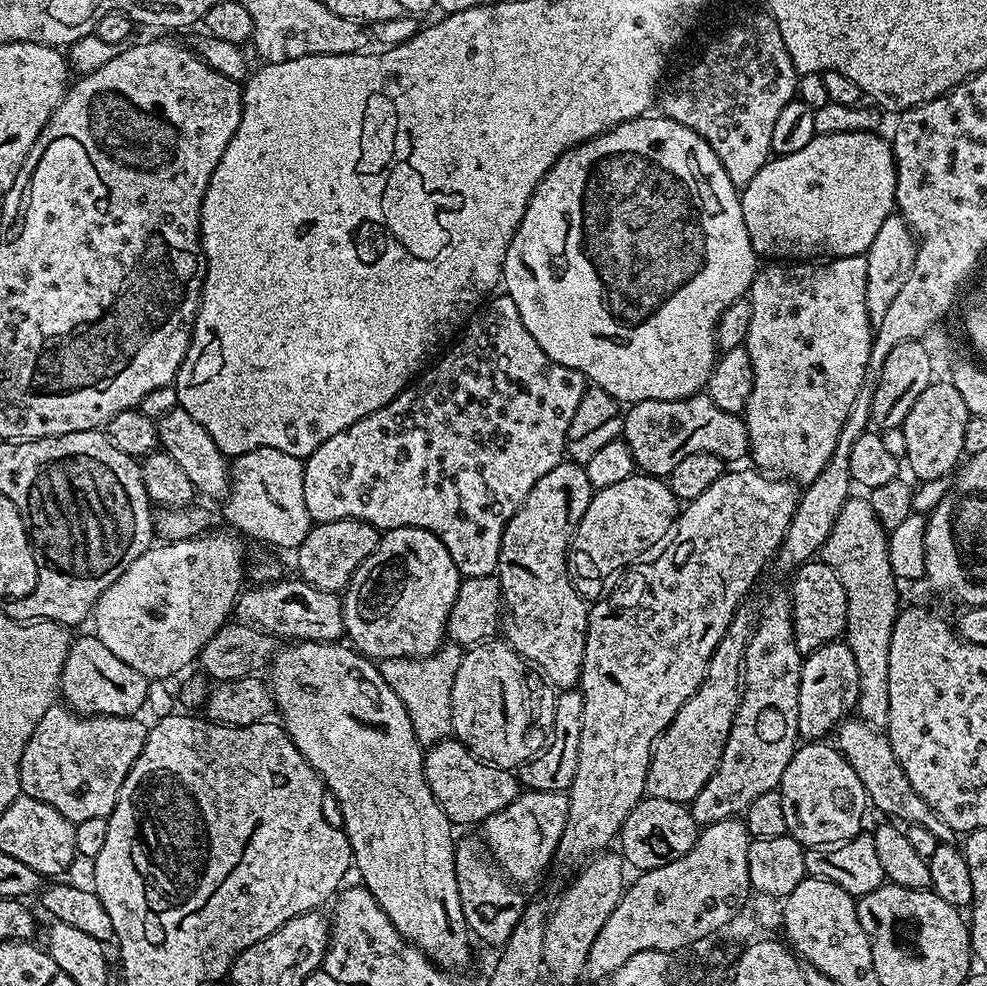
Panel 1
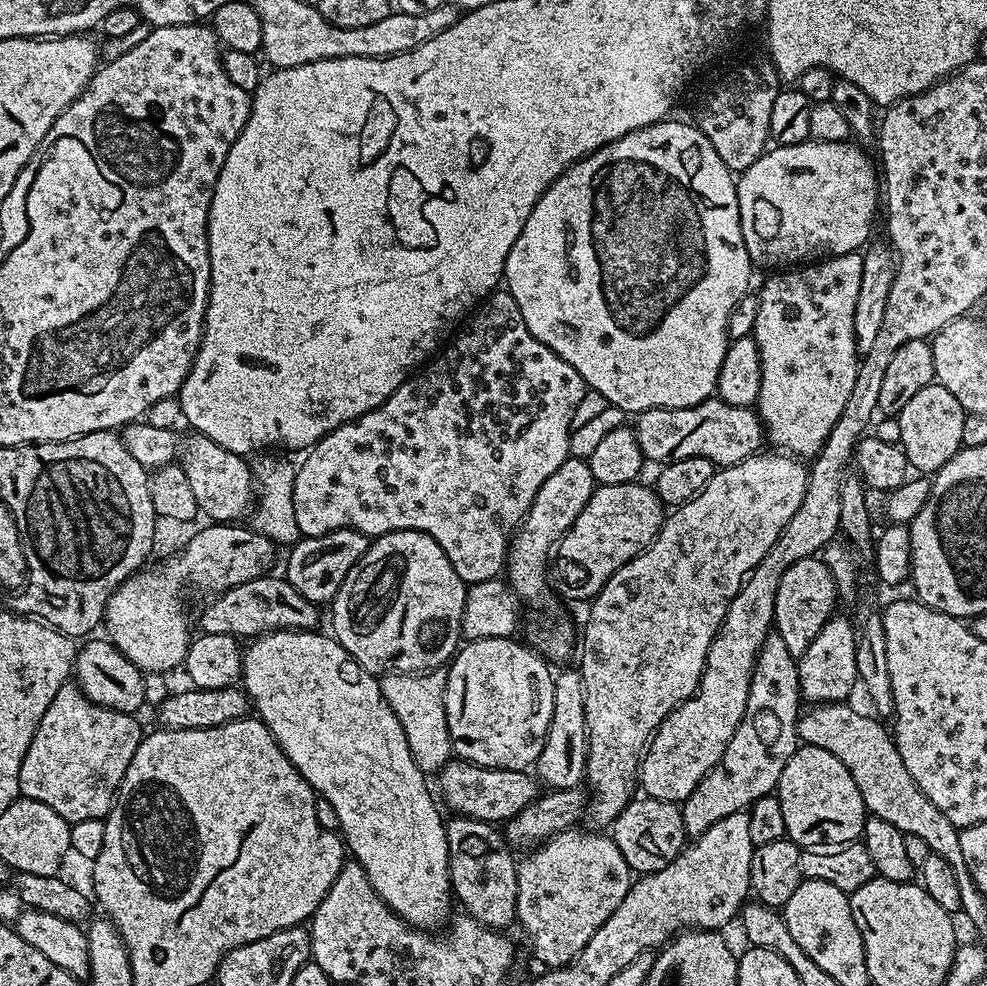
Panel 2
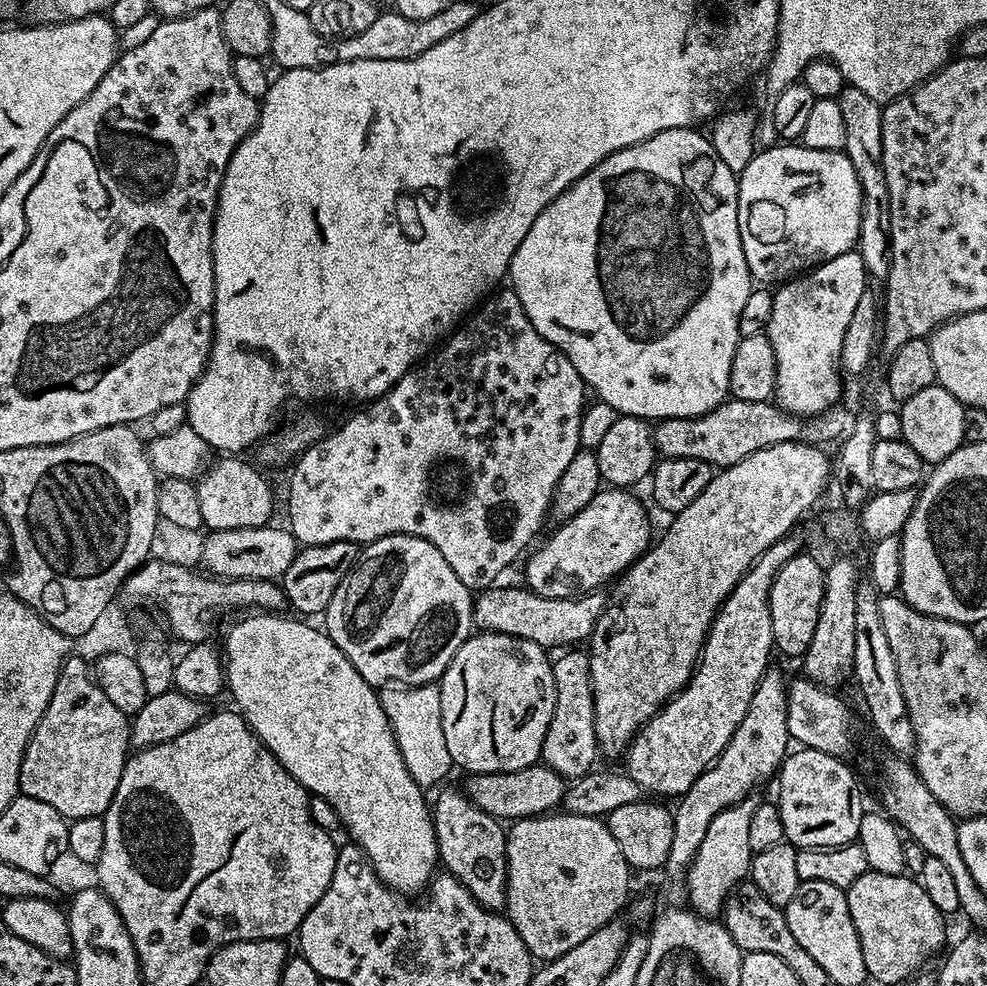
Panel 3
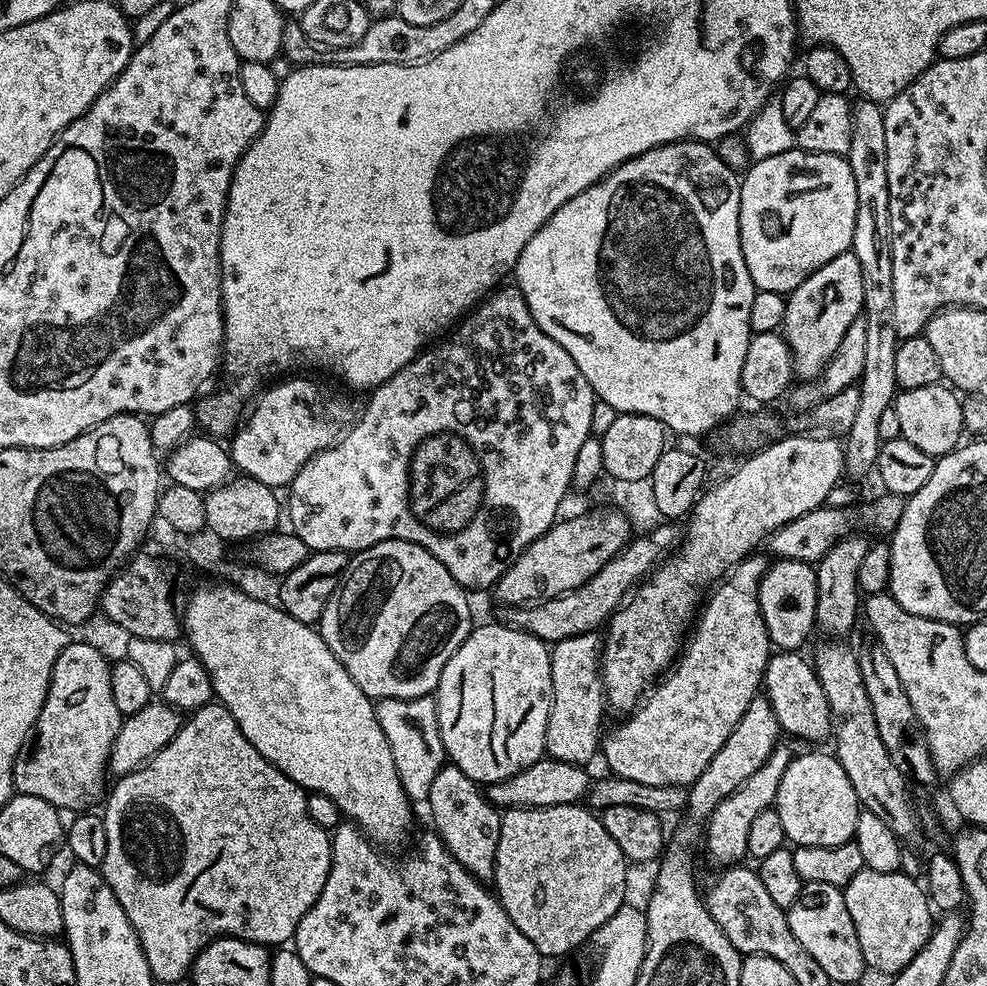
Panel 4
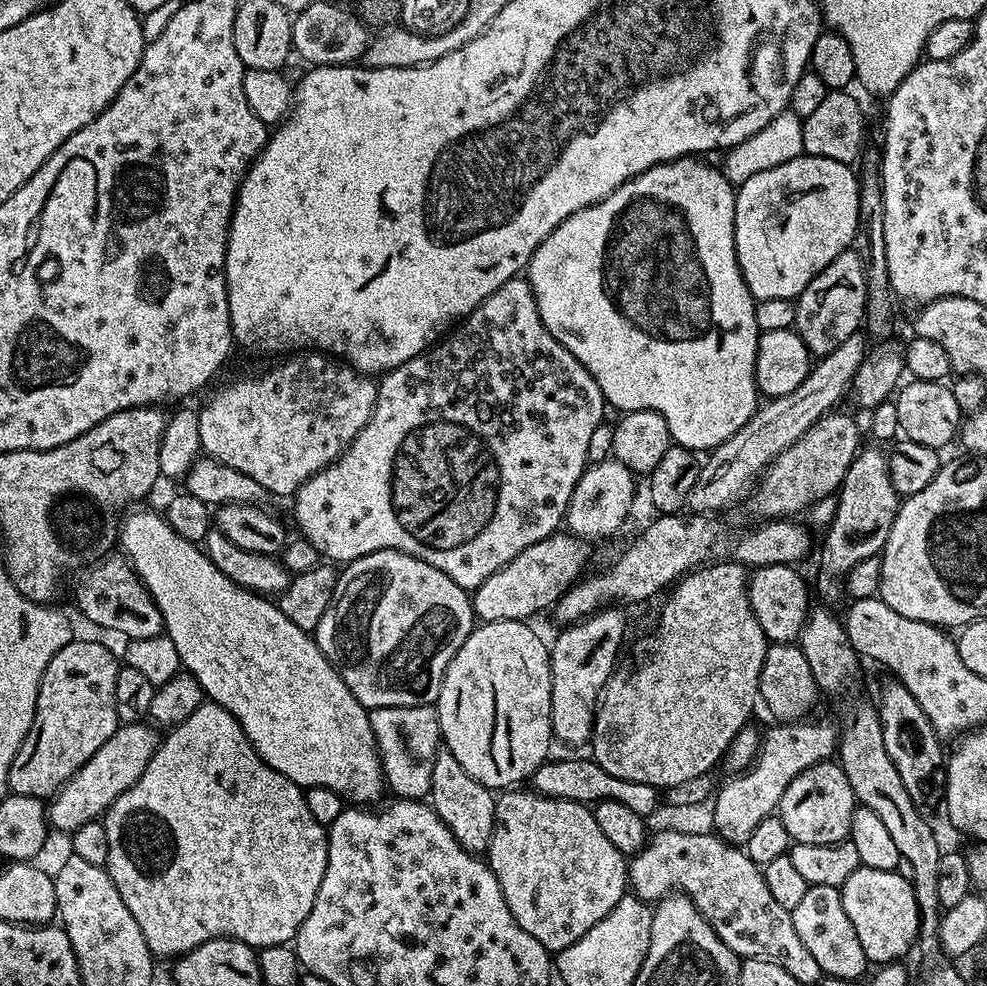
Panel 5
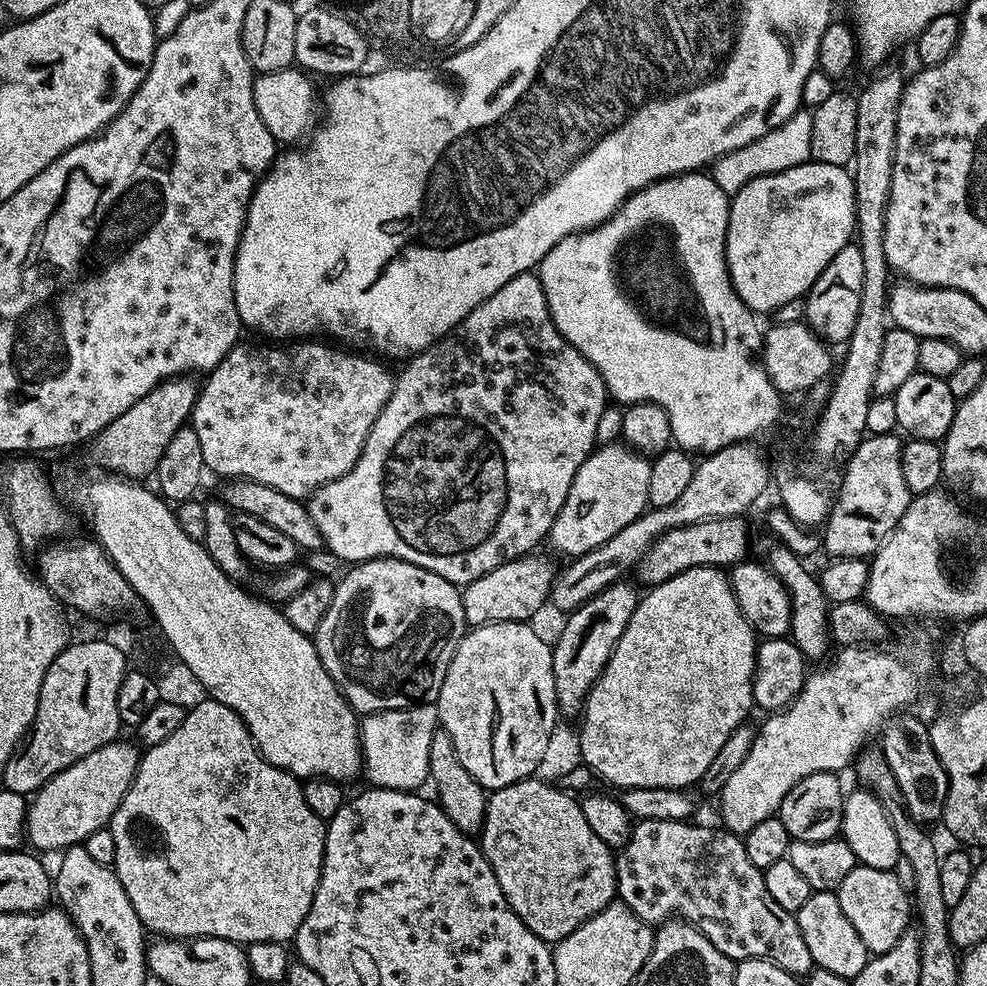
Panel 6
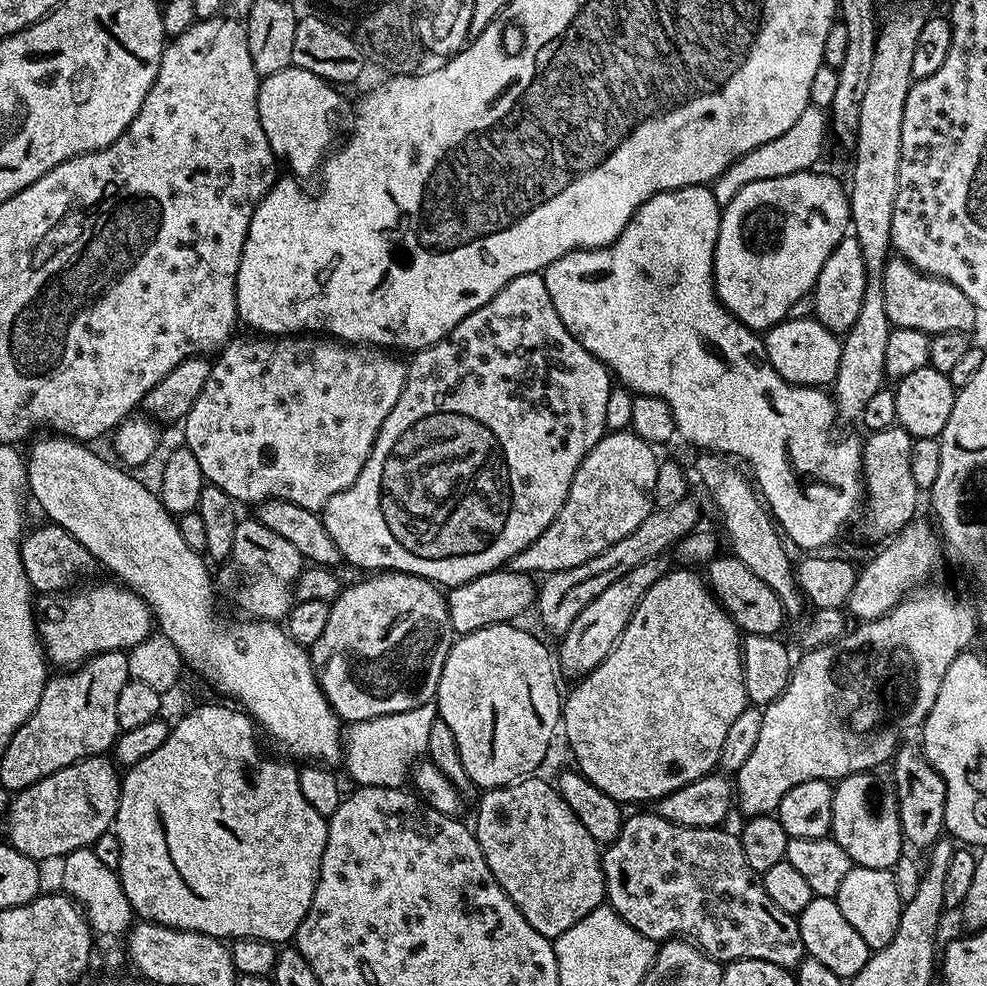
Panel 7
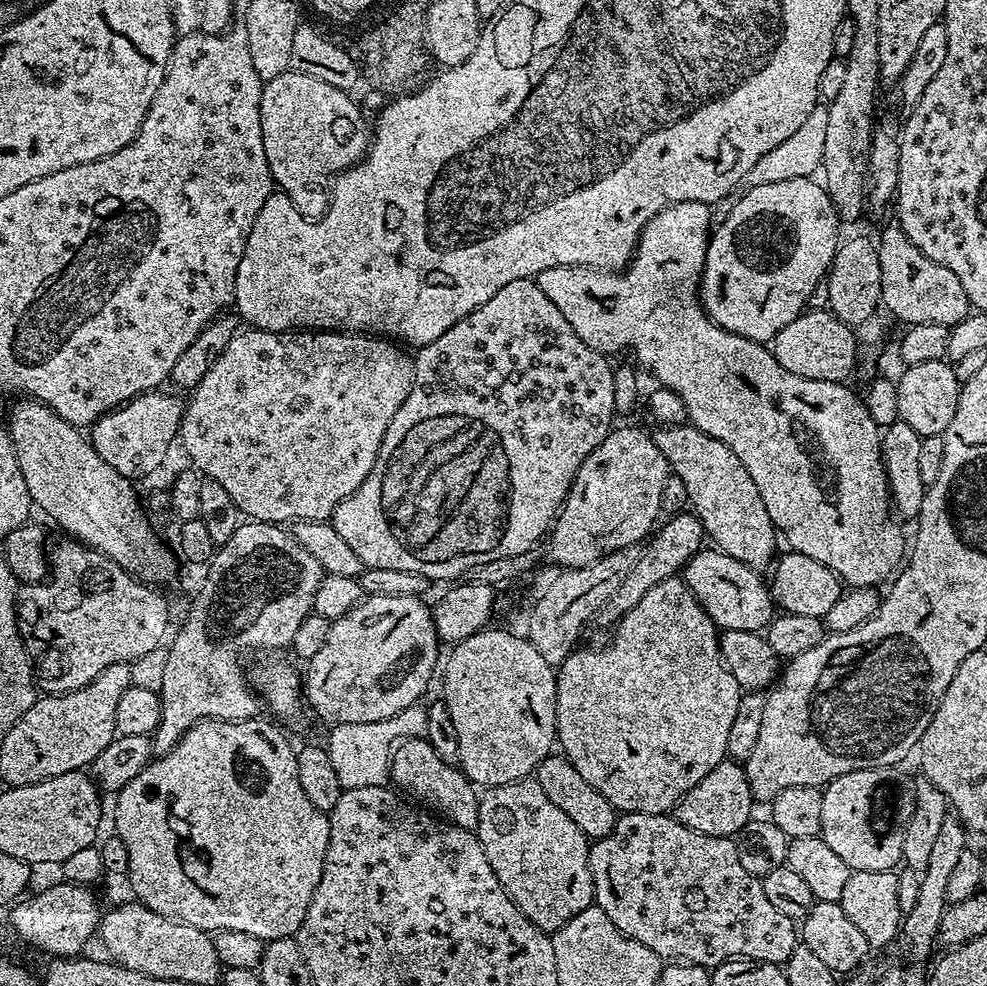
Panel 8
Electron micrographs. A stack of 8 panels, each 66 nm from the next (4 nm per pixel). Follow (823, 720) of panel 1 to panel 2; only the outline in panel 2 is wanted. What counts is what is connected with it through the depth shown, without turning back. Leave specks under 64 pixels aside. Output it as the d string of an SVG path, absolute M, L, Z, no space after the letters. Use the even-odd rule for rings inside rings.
M833 614L818 630L818 638L806 646L806 654L796 661L800 675L800 695L809 705L839 704L849 699L855 688L858 688L856 674L856 637L857 629L841 614ZM809 700L809 701L808 701Z

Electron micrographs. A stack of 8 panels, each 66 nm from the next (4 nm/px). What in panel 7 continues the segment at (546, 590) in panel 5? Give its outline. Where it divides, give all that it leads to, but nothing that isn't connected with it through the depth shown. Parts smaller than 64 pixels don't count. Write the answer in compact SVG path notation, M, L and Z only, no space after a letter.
M497 570L487 572L465 584L459 584L447 593L448 620L453 633L465 636L474 630L482 630L488 624L503 624L515 621L515 616L533 607L538 595L537 585L532 585L533 577L526 572Z

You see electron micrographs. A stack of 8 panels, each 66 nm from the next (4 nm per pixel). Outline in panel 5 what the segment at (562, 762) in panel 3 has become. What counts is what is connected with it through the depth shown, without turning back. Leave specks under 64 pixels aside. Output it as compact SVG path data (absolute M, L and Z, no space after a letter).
M623 607L602 608L593 616L559 629L556 641L551 641L552 689L550 690L550 722L552 735L570 747L587 745L592 738L592 723L596 717L596 705L608 679L617 667L616 655L624 640L624 627L628 620Z

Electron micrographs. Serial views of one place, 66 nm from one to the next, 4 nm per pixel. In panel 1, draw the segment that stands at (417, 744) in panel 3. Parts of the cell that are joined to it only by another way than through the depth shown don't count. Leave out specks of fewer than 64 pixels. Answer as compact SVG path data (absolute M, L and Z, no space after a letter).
M445 643L432 656L415 656L414 658L390 658L379 661L378 667L382 678L386 678L386 686L398 694L398 698L406 706L406 714L410 714L410 726L414 726L414 734L421 746L431 746L440 740L447 740L452 731L452 691L454 690L454 674L458 674L458 666L462 662L465 649L459 644Z

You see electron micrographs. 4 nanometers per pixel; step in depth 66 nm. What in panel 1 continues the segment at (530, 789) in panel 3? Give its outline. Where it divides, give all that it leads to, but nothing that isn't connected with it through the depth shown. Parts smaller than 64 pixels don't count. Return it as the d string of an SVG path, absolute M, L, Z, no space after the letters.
M449 738L431 745L424 754L424 777L430 786L430 794L442 806L446 818L453 825L479 825L490 814L498 814L514 798L520 795L522 785L515 771L507 768L497 768L472 753L461 740Z

